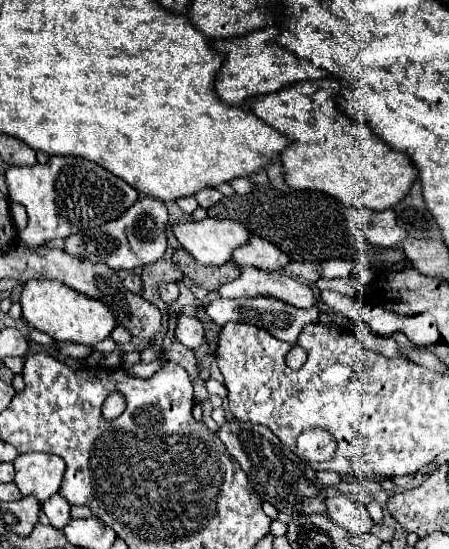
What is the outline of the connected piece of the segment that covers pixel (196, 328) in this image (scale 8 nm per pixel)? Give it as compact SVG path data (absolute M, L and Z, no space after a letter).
M178 315L178 325L176 325L176 339L186 345L188 349L196 351L202 341L204 341L204 325L190 315Z

